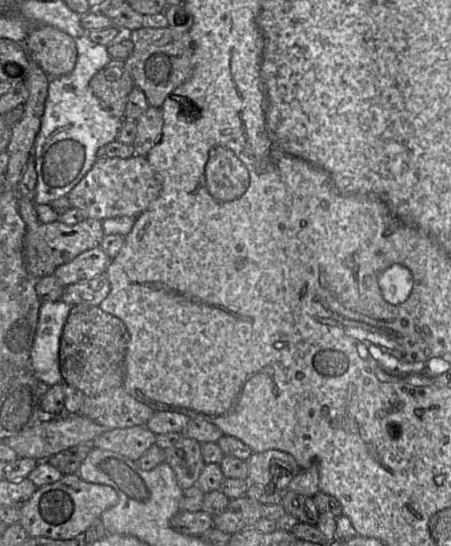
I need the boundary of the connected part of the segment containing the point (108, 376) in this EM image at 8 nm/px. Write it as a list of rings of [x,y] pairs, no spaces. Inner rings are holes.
[[[73,306],[63,327],[59,368],[65,383],[78,388],[86,396],[97,396],[113,388],[121,387],[124,379],[124,362],[130,336],[125,324],[117,317],[104,312],[99,306]]]

